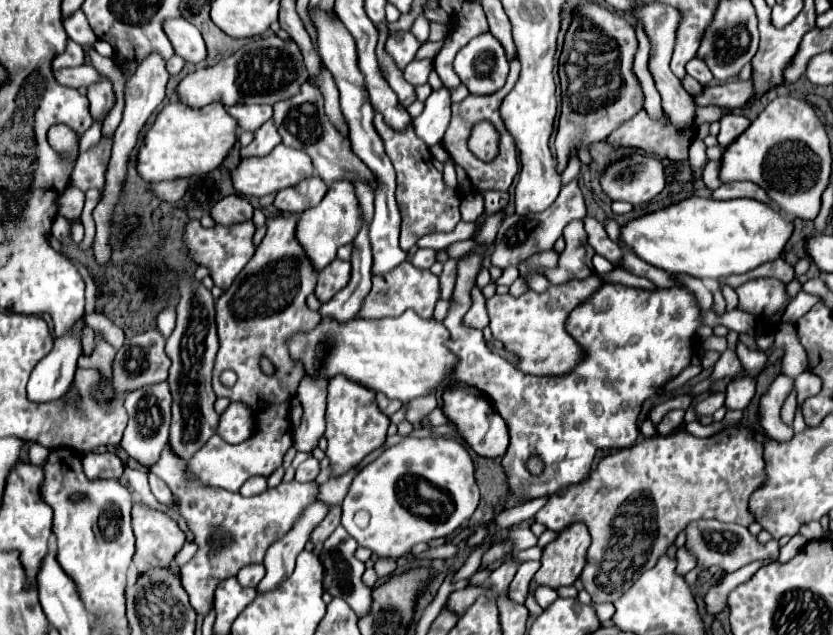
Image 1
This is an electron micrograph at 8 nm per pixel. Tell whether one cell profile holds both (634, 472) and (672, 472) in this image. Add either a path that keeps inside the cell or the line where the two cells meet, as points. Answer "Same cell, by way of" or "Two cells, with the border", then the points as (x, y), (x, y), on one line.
Same cell, by way of (645, 462), (654, 472)

